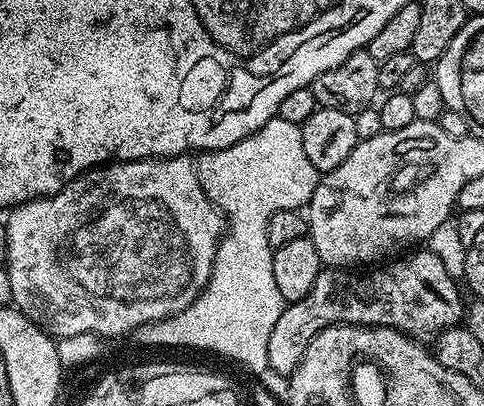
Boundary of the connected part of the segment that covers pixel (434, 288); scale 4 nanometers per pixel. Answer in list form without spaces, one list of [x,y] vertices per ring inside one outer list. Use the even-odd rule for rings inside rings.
[[[427,247],[416,248],[378,267],[367,267],[362,271],[356,271],[354,268],[324,267],[320,269],[317,283],[313,283],[309,295],[305,295],[305,299],[290,302],[284,308],[281,319],[273,323],[273,332],[269,335],[269,347],[267,348],[267,368],[272,374],[274,372],[284,373],[284,375],[294,373],[311,340],[331,325],[386,327],[401,331],[405,336],[420,343],[434,342],[440,333],[456,328],[464,320],[465,297],[459,294],[459,289],[461,290],[460,282],[451,277],[449,271],[445,271],[445,263],[441,263],[441,259],[437,259],[437,255]]]

